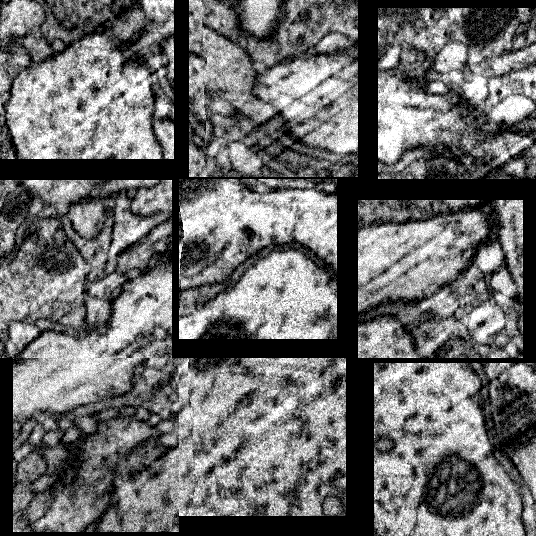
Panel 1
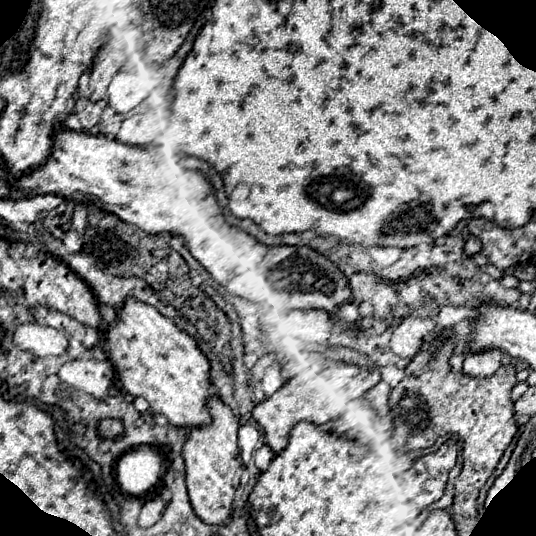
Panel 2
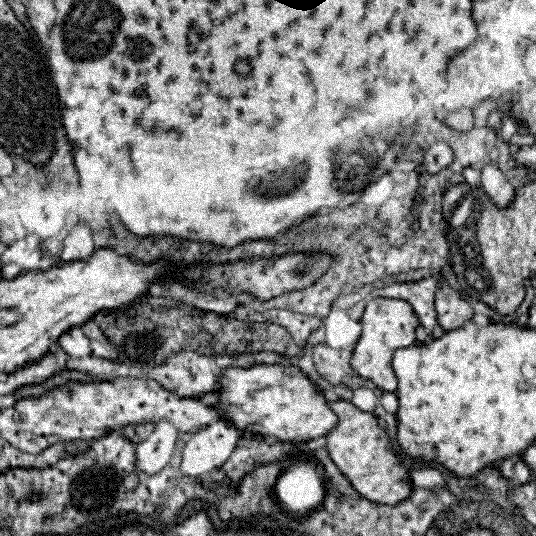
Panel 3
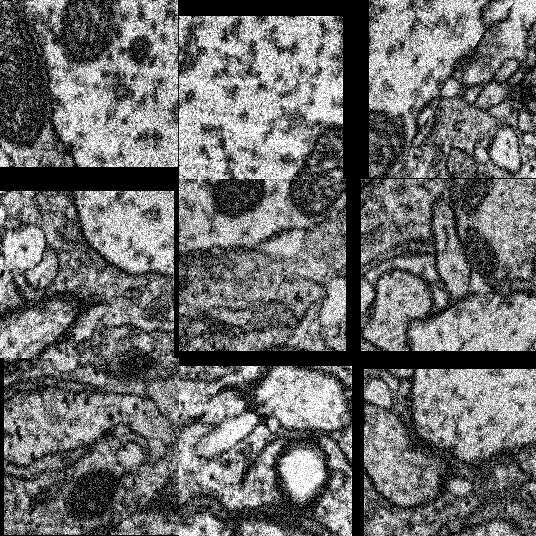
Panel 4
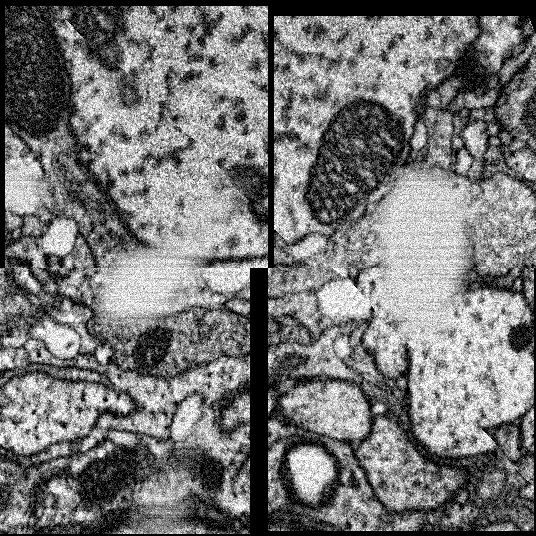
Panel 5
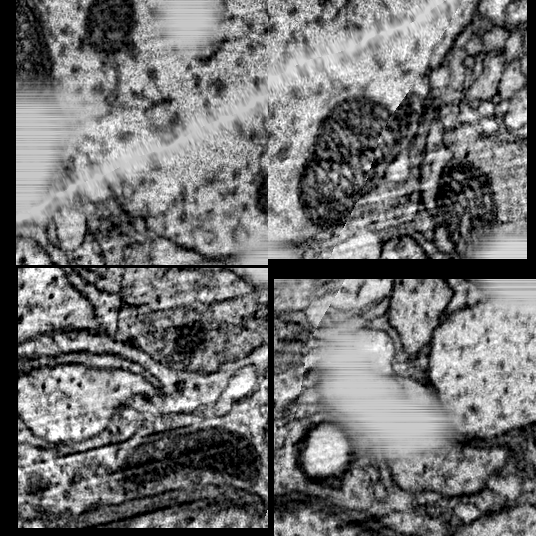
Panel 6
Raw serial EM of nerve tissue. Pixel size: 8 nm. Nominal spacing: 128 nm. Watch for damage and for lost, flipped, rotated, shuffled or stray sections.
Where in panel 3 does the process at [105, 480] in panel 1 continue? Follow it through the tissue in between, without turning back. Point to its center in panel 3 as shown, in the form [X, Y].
[502, 20]

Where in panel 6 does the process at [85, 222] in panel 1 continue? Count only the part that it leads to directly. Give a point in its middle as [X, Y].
[437, 158]

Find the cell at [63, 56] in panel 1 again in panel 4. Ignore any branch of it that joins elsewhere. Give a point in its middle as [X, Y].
[491, 382]

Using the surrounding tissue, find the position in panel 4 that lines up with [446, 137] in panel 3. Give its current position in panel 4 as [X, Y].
[462, 124]

